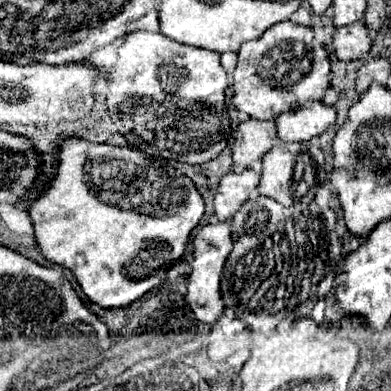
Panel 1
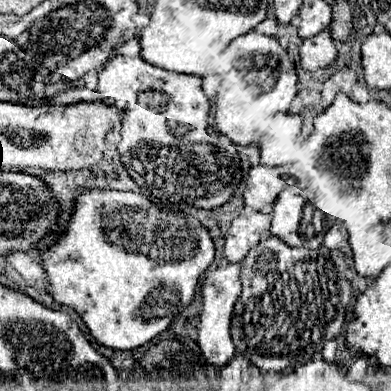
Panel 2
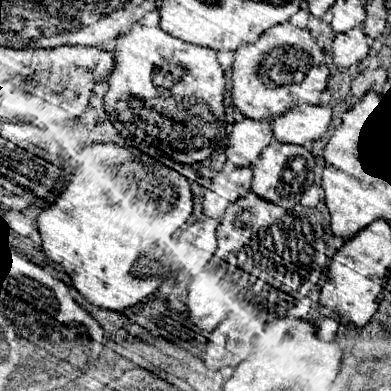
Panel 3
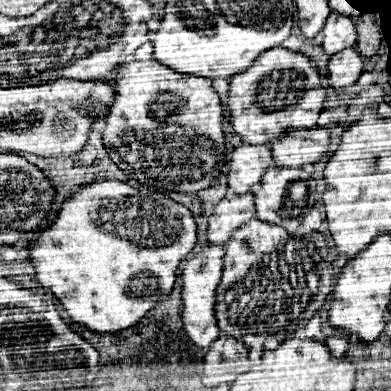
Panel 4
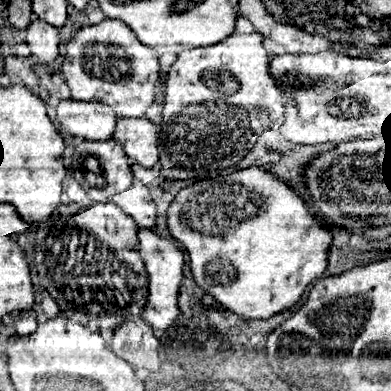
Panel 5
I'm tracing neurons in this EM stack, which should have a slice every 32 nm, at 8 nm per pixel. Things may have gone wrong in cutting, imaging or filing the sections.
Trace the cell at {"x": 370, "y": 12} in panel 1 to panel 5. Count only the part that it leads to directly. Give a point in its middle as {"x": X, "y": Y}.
{"x": 18, "y": 10}

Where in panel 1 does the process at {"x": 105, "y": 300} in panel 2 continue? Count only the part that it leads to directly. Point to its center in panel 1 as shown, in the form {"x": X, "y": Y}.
{"x": 118, "y": 221}

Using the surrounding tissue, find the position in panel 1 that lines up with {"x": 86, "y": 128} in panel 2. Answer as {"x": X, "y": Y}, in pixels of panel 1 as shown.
{"x": 78, "y": 84}

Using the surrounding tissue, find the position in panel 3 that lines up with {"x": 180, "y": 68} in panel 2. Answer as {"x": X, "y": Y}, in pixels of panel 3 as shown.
{"x": 195, "y": 41}

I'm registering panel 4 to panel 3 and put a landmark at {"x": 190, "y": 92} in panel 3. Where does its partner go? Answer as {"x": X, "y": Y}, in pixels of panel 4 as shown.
{"x": 185, "y": 122}

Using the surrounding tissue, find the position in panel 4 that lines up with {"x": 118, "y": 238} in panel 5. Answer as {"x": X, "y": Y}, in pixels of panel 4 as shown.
{"x": 248, "y": 253}

